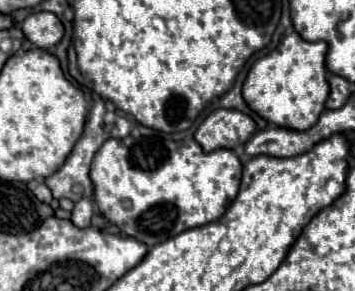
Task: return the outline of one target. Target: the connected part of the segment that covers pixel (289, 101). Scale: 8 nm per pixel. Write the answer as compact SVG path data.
M298 33L286 35L274 51L258 59L248 71L248 77L242 85L244 101L268 123L294 131L308 131L324 111L324 103L330 93L324 63L326 51L328 45L324 41L310 43Z

